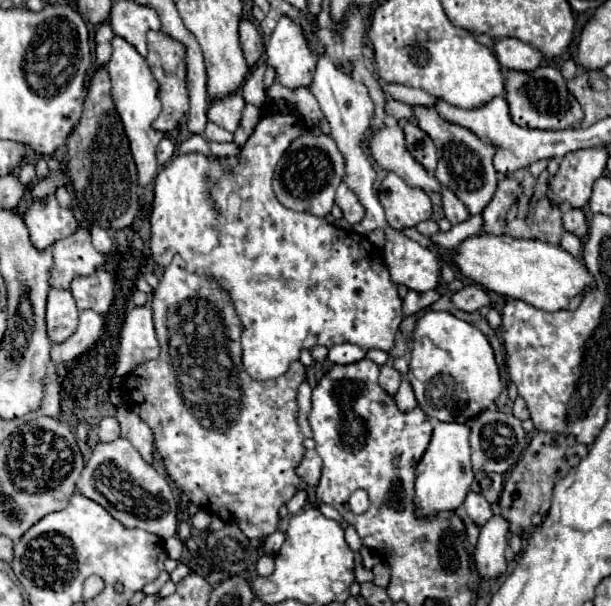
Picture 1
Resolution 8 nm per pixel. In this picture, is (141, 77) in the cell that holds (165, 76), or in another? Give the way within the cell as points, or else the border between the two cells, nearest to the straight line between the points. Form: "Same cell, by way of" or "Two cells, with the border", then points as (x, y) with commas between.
Two cells, with the border (145, 57), (154, 80), (158, 82), (158, 98), (161, 102), (160, 115), (154, 120), (152, 126), (167, 135)

